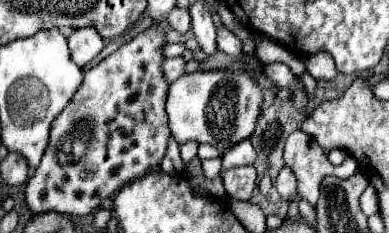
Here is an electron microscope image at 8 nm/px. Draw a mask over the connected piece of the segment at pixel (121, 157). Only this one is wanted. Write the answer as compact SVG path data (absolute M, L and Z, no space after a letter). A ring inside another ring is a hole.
M152 26L84 74L84 82L76 92L76 96L72 98L72 104L68 104L68 108L64 108L64 112L56 118L56 124L52 124L52 136L42 156L42 162L26 184L26 204L32 216L52 210L80 217L92 213L99 208L105 198L112 196L128 182L144 176L148 170L154 170L162 162L168 148L168 138L170 138L168 118L164 110L168 82L164 80L162 68L160 68L160 62L164 60L164 54L162 54L164 44L166 40L162 30L158 26ZM80 124L90 126L86 152L76 162L60 164L58 150L62 146L62 140L68 138L68 134L76 132Z

